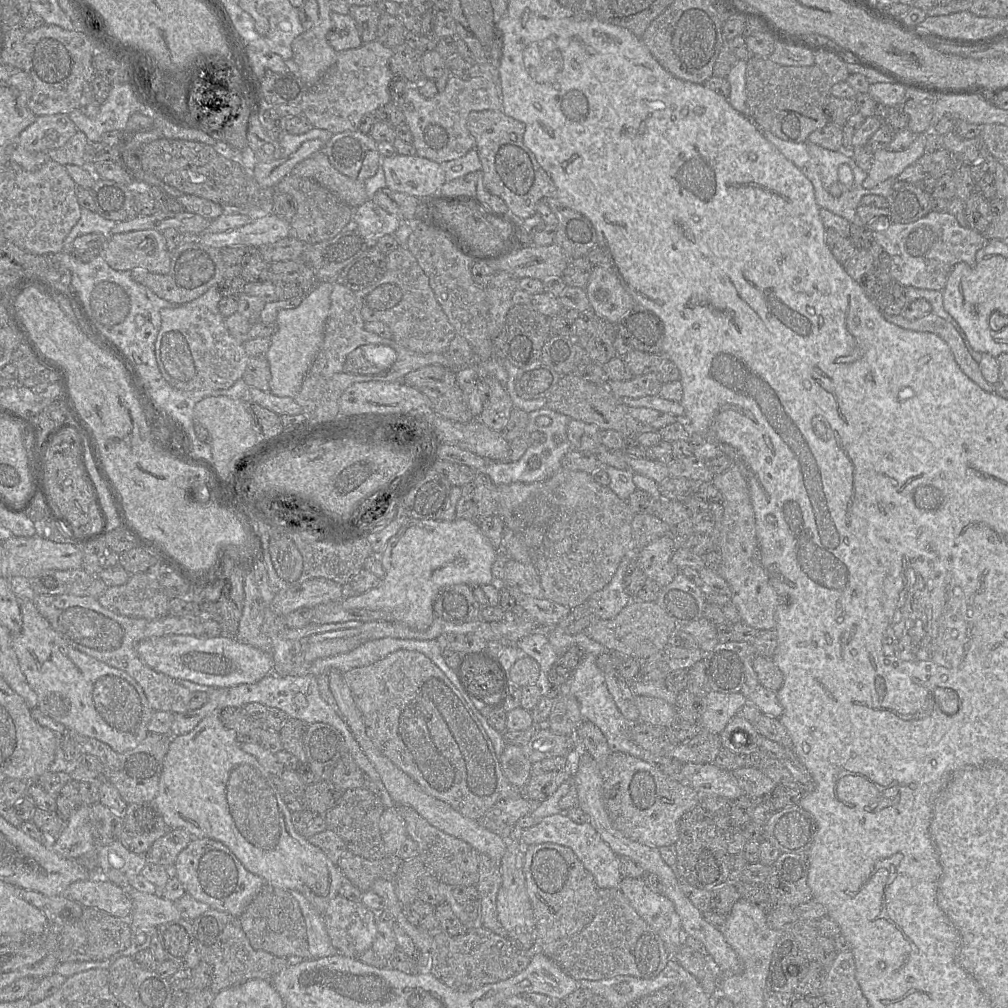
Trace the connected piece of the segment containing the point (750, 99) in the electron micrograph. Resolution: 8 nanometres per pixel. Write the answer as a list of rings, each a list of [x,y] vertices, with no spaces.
[[[749,55],[745,79],[748,119],[761,132],[769,132],[785,141],[804,143],[812,132],[828,124],[824,108],[826,99],[831,95],[832,84],[816,64],[784,66],[769,57]]]

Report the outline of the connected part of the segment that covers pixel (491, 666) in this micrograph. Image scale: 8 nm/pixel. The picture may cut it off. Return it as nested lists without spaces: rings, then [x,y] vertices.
[[[464,655],[459,668],[455,671],[469,696],[474,696],[485,706],[497,706],[505,693],[505,679],[499,668],[489,659],[478,655]]]

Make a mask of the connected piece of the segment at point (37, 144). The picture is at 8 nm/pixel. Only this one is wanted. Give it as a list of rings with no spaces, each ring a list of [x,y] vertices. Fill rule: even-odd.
[[[67,114],[38,116],[17,139],[17,145],[29,152],[48,152],[58,149],[77,132]]]

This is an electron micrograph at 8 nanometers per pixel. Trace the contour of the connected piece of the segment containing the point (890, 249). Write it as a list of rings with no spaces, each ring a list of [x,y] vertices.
[[[930,211],[926,216],[909,224],[893,223],[888,228],[872,232],[877,242],[890,257],[894,282],[905,287],[943,291],[952,268],[964,262],[974,265],[976,253],[988,240],[983,234],[961,226],[946,212]]]

